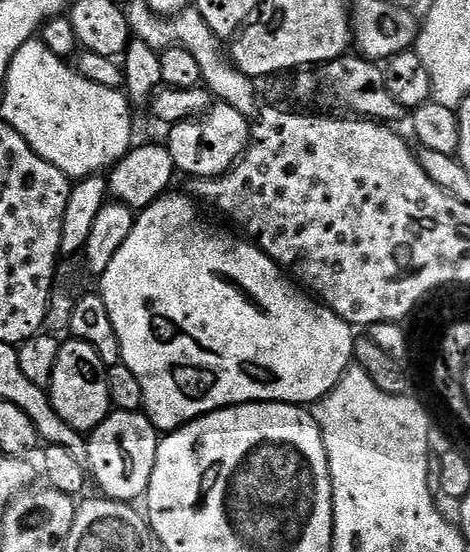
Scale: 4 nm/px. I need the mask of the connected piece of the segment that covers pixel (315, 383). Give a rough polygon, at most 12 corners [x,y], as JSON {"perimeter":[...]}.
{"perimeter":[[176,191],[99,277],[159,431],[305,407],[354,326]]}

